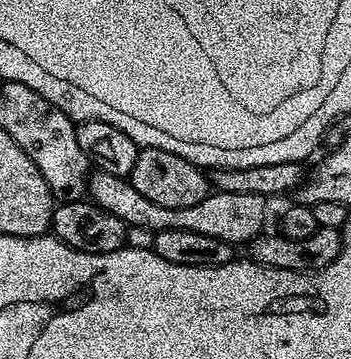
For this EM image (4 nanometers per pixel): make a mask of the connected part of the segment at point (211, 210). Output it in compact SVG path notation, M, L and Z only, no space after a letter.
M91 170L88 176L88 199L108 214L118 217L127 228L139 227L142 231L153 233L164 229L188 229L192 233L204 233L204 237L216 237L231 245L249 244L263 234L266 223L267 196L256 193L224 193L211 190L197 205L188 205L188 209L167 209L148 201L130 184L129 178L103 171Z

